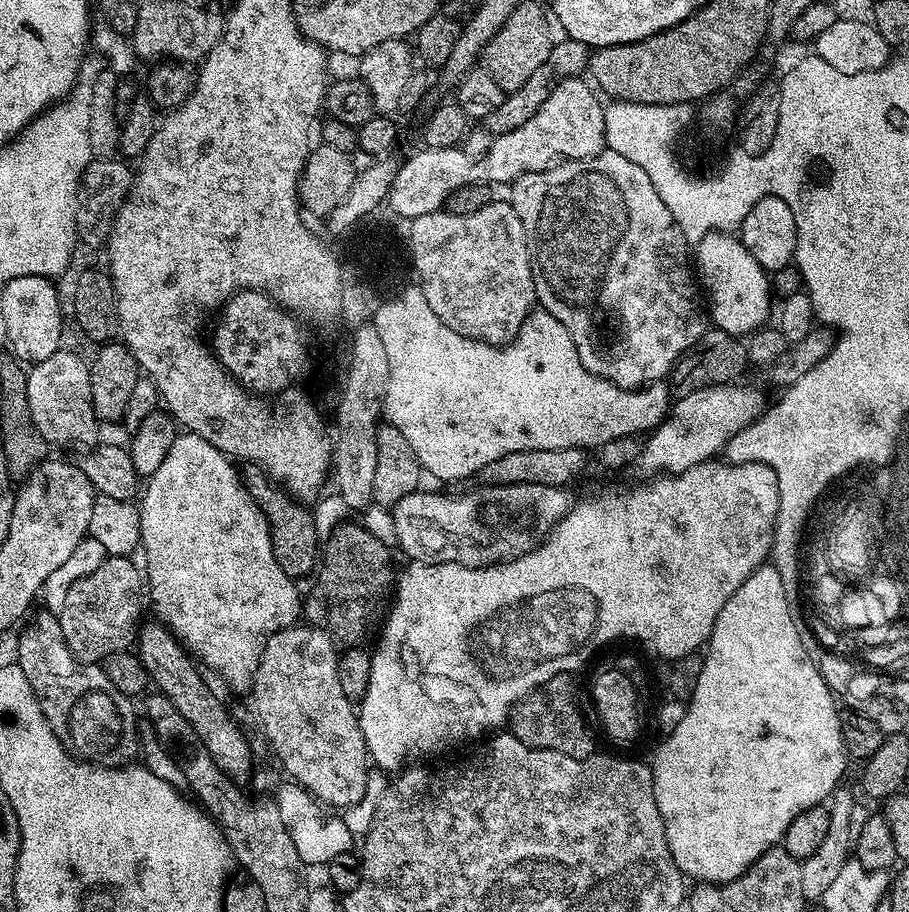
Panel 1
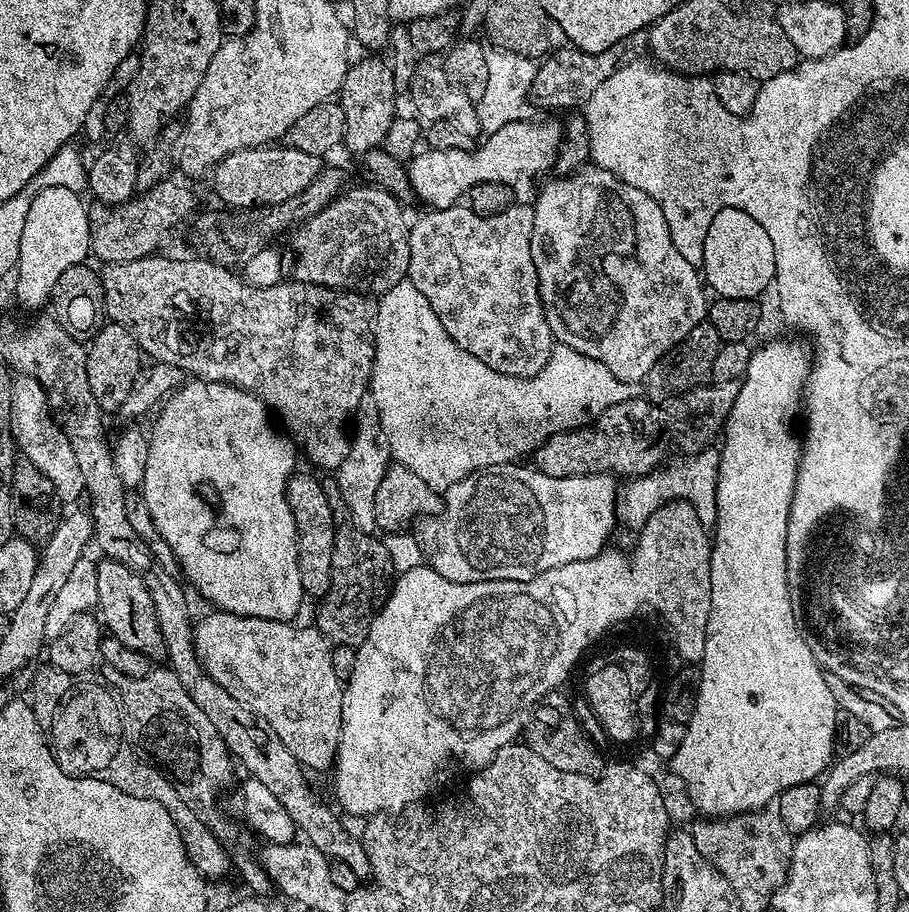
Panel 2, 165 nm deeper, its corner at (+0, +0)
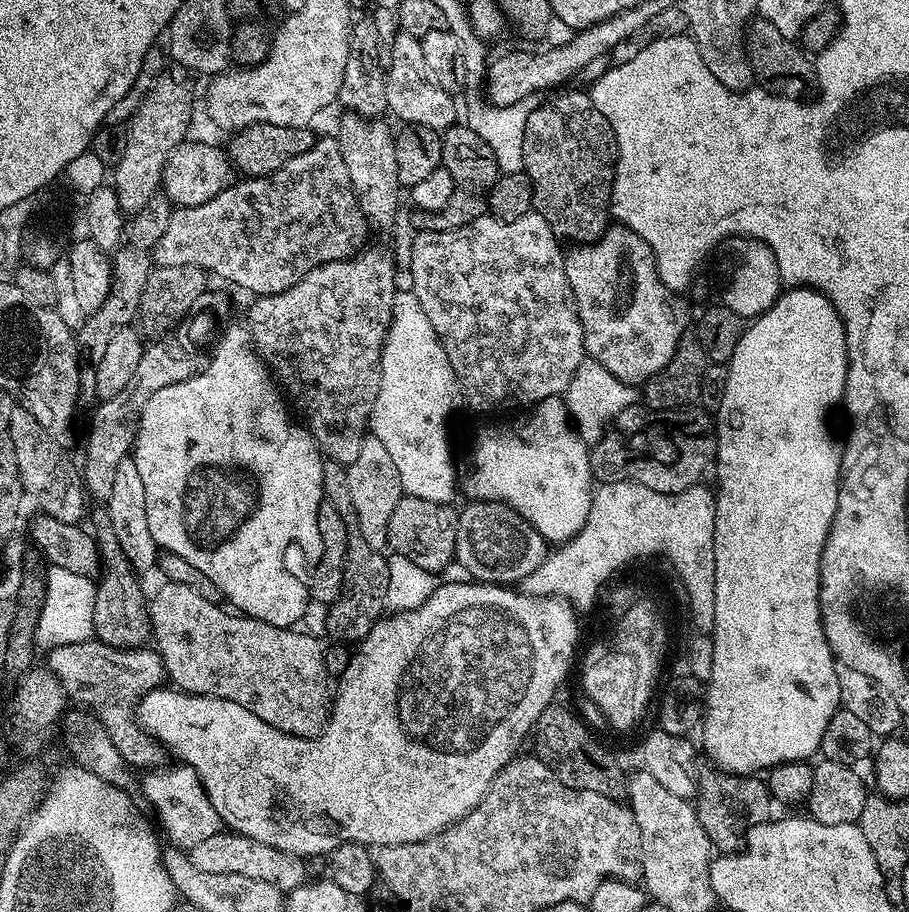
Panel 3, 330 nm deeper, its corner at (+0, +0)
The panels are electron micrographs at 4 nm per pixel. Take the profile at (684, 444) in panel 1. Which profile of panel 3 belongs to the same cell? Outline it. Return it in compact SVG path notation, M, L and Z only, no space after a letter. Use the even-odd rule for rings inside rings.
M478 500L465 505L458 512L454 560L466 566L473 581L516 586L542 566L550 551L549 545L513 508L497 504L495 500Z

